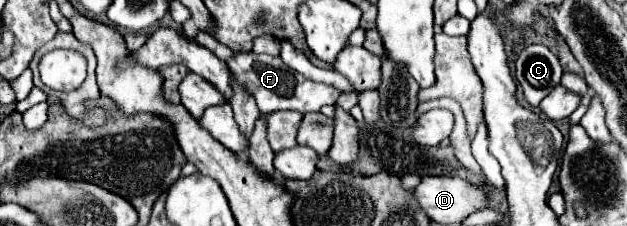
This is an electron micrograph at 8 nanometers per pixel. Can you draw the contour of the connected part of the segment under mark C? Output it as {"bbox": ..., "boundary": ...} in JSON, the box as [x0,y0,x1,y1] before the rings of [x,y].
{"bbox":[515,45,561,105],"boundary":[[[527,45],[517,57],[515,77],[531,105],[539,105],[559,85],[561,75],[559,57],[545,45]]]}

